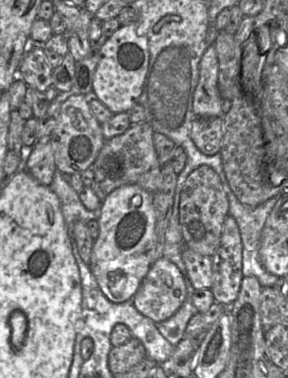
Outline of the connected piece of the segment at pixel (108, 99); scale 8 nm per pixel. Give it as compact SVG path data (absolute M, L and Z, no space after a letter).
M138 22L120 26L100 47L99 56L100 58L93 80L94 95L113 114L130 111L138 103L149 66L148 40L146 36L141 33L141 27Z

